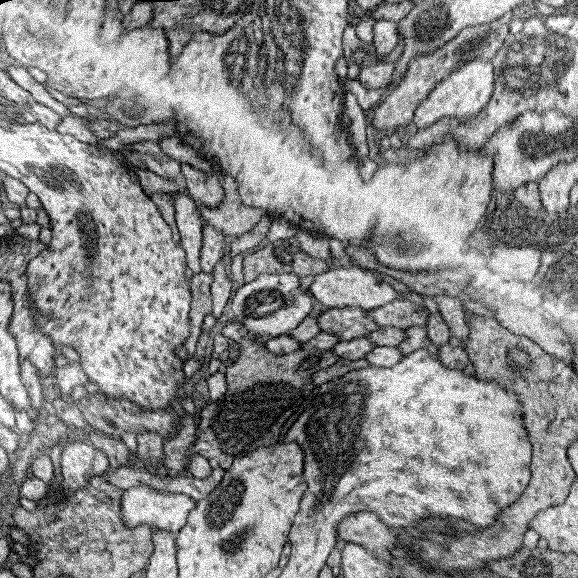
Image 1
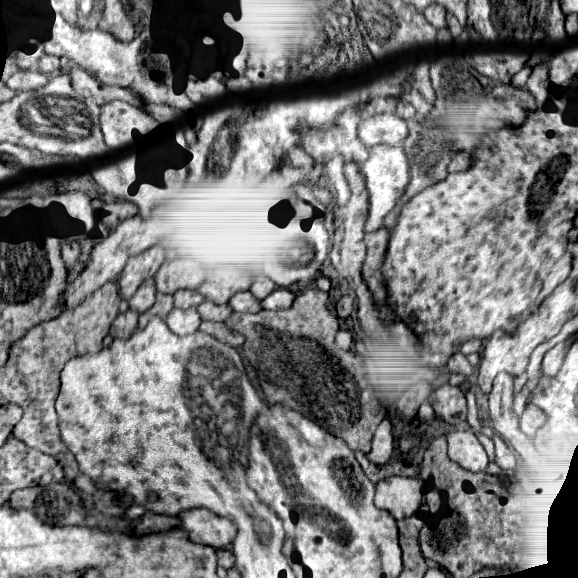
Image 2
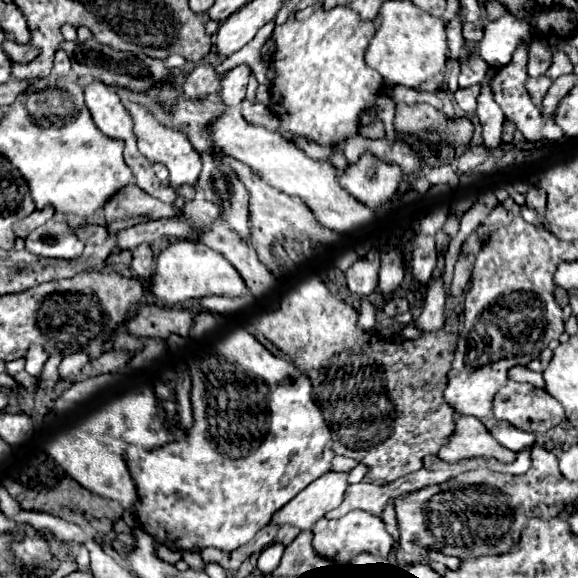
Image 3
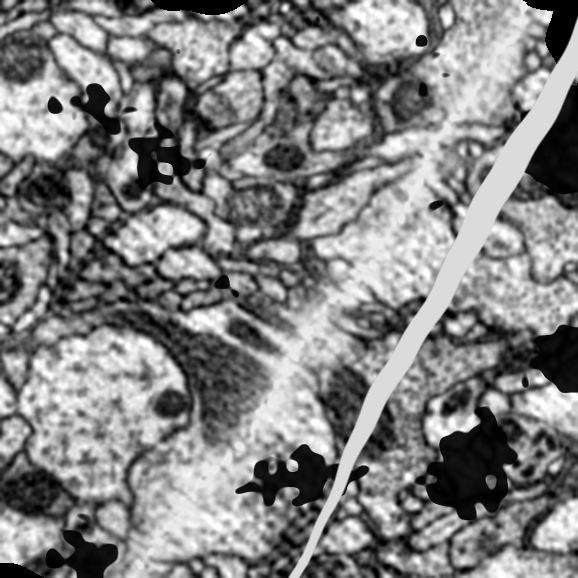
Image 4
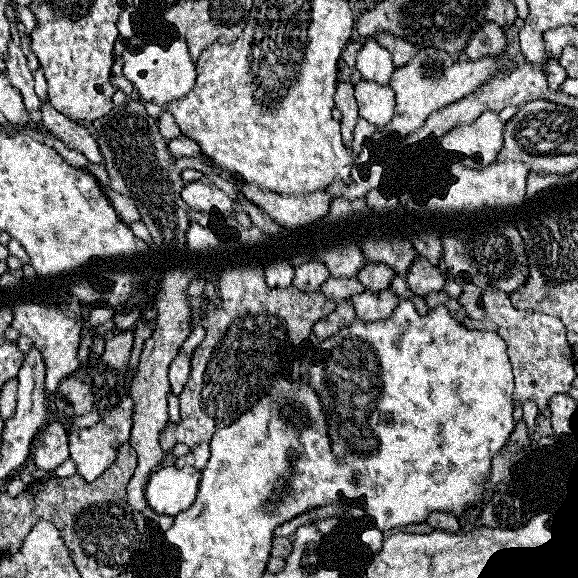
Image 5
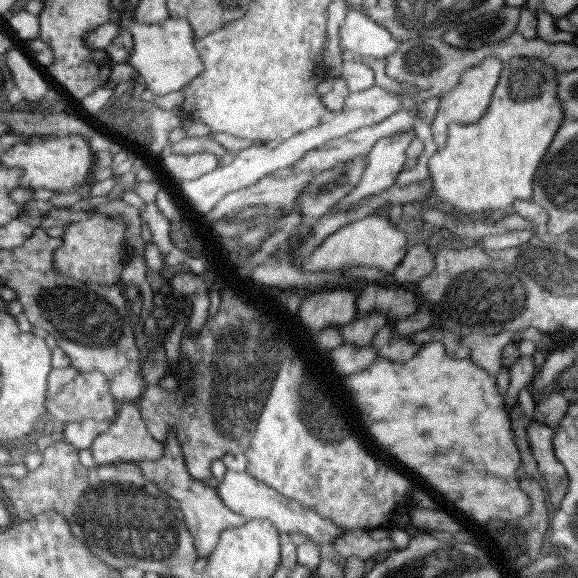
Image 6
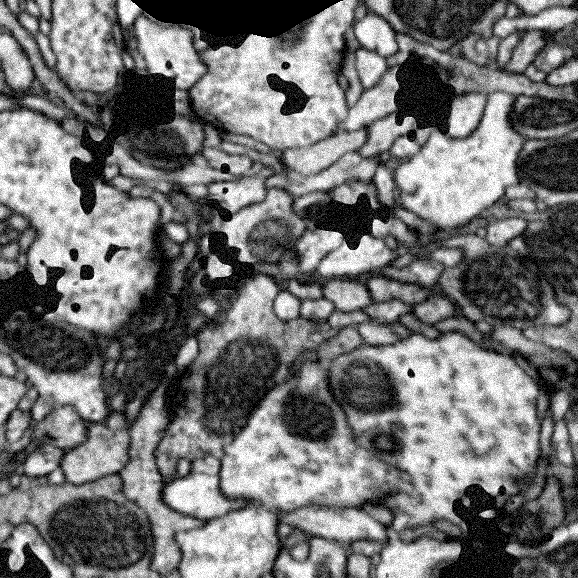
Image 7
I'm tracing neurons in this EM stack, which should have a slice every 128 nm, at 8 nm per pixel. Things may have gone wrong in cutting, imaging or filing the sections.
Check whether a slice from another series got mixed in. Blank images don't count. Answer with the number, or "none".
none

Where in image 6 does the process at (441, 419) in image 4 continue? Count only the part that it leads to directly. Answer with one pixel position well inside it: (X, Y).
(93, 325)

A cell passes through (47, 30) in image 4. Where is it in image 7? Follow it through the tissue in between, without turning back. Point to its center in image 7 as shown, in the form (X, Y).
(506, 48)

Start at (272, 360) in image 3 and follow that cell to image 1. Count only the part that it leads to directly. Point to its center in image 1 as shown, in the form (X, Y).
(248, 525)

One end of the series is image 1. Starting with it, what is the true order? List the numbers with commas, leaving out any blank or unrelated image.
1, 2, 5, 7, 6, 3, 4

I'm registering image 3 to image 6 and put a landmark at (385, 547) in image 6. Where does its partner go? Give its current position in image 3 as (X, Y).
(186, 554)

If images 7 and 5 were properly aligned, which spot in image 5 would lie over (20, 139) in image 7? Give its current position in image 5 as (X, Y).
(28, 173)

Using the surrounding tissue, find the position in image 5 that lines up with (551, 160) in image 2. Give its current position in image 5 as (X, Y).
(45, 201)

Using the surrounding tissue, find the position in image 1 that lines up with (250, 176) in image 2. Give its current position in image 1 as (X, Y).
(332, 222)

